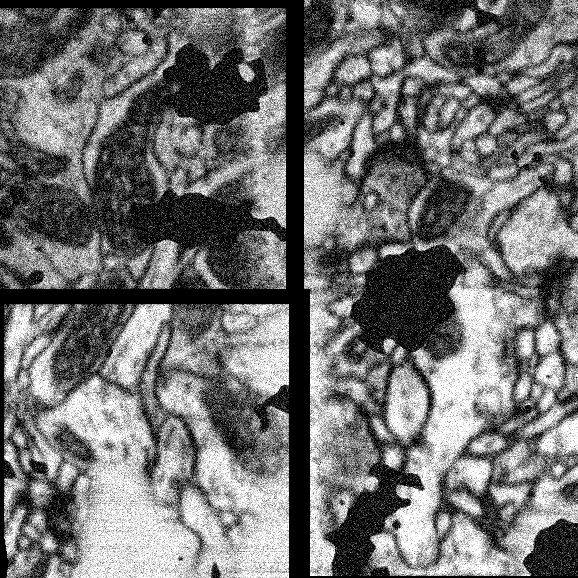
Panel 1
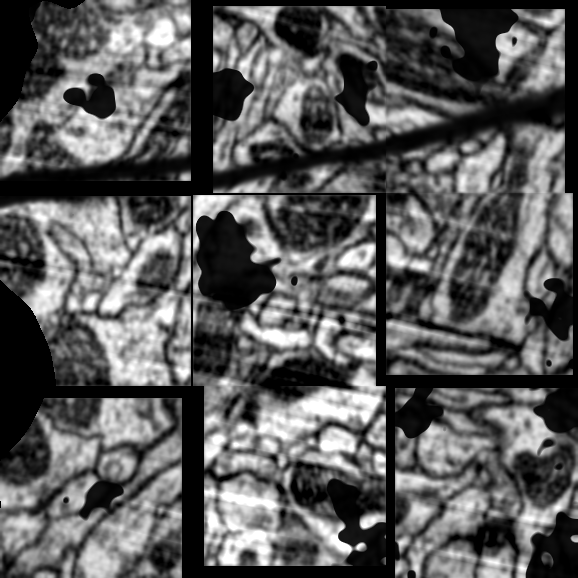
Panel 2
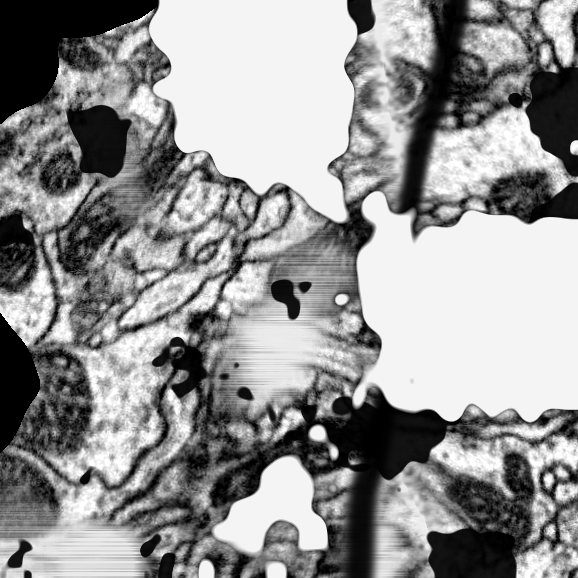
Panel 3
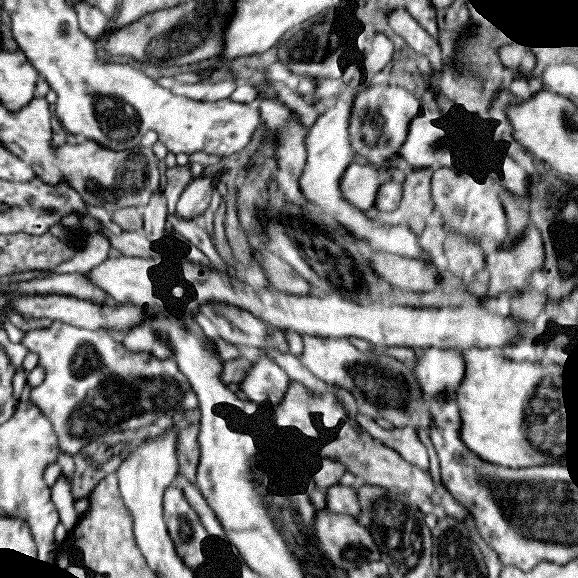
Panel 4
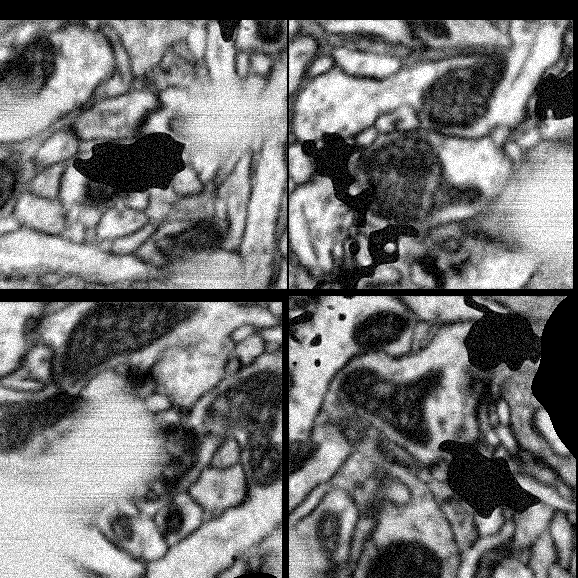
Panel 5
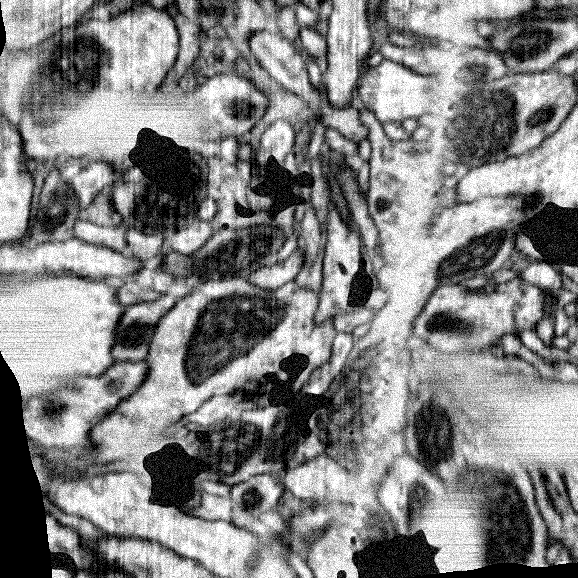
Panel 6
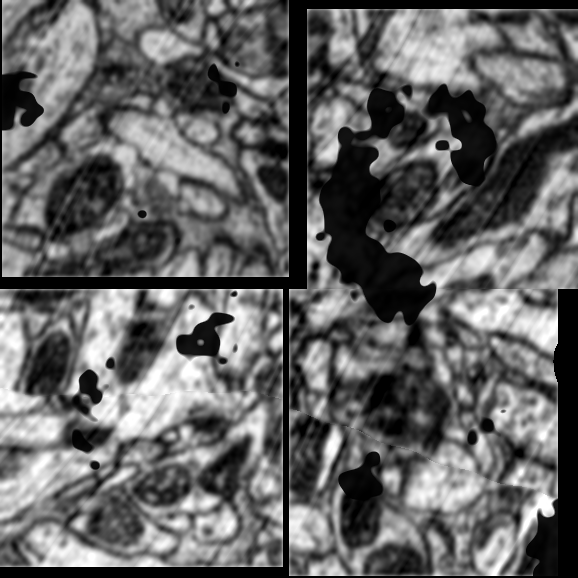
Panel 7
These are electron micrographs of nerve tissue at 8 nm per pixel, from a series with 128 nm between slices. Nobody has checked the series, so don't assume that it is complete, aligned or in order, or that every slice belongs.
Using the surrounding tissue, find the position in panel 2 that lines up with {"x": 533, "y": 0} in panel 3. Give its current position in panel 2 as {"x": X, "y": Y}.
{"x": 555, "y": 15}

